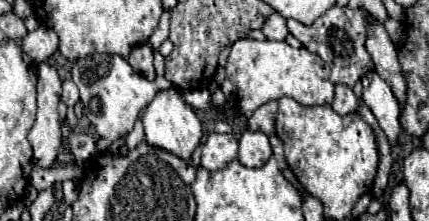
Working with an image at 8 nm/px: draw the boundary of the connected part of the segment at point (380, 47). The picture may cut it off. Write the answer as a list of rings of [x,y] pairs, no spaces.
[[[371,19],[373,25],[369,27],[369,37],[367,37],[367,51],[371,53],[373,57],[373,63],[375,63],[375,71],[379,73],[381,79],[385,79],[395,97],[399,99],[399,103],[403,105],[405,103],[405,79],[401,75],[401,67],[399,67],[399,61],[397,61],[397,47],[391,43],[385,27]]]

